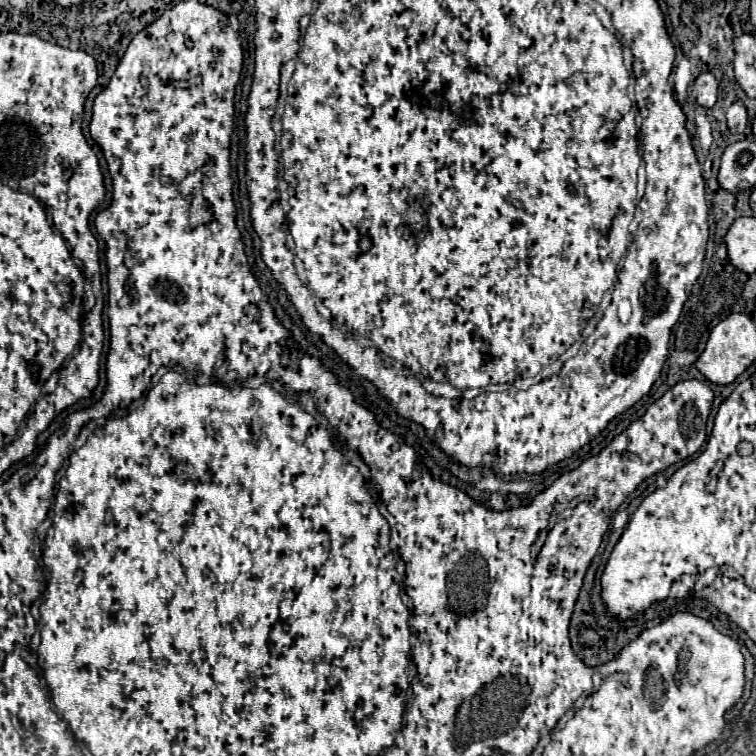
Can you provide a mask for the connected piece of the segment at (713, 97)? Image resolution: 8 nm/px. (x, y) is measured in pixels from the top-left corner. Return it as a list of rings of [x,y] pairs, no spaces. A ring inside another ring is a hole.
[[[701,73],[693,83],[695,101],[703,107],[713,107],[717,101],[717,79],[711,73]]]

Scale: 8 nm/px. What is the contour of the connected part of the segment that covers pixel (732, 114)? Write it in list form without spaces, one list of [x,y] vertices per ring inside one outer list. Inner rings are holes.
[[[735,101],[729,109],[727,109],[727,127],[733,135],[743,133],[743,129],[747,127],[747,109],[743,107],[741,101]]]

